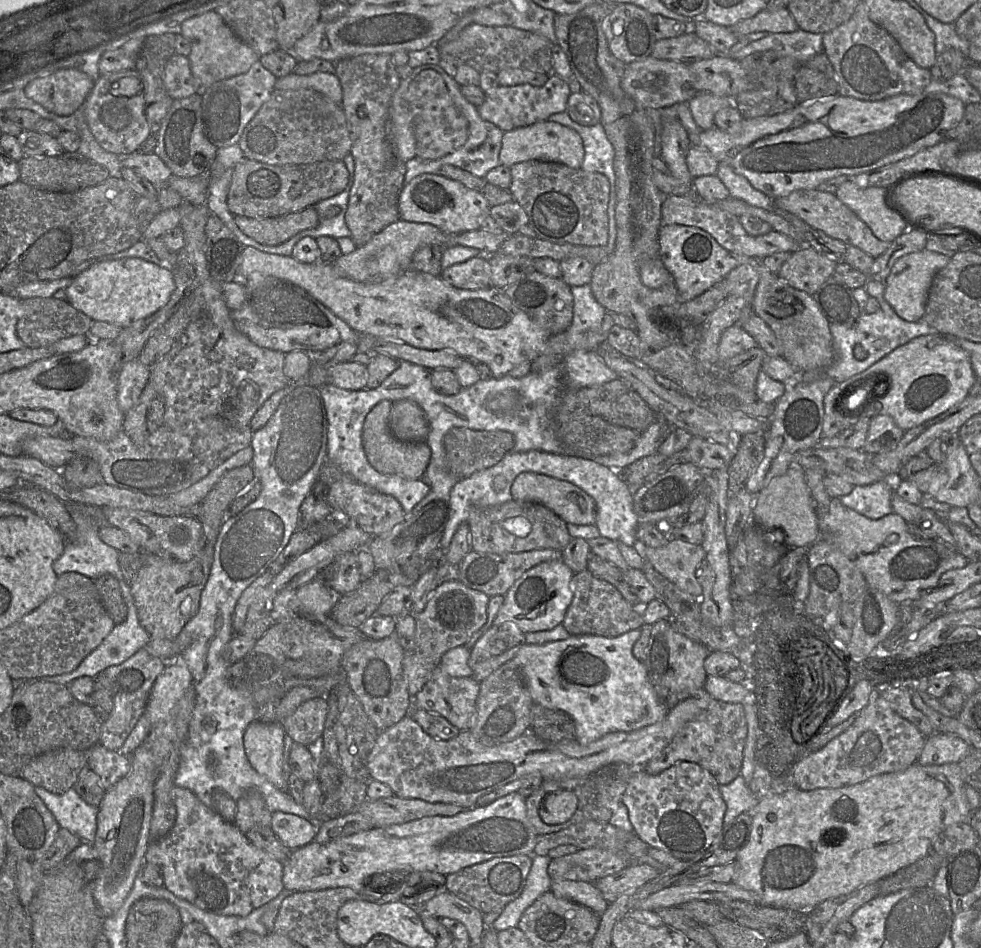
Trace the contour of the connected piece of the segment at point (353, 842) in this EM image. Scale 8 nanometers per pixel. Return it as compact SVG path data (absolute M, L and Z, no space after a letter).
M513 792L489 805L465 809L453 816L426 816L402 824L371 827L326 844L313 840L292 850L289 859L283 863L283 885L285 889L292 892L335 887L352 887L362 890L364 880L367 882L369 879L375 880L374 877L398 876L391 874L401 871L431 871L448 875L496 857L534 855L538 836L527 817L526 797Z

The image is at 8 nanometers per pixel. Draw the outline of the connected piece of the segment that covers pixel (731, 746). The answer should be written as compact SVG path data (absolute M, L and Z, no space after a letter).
M705 689L698 690L690 698L697 699L697 705L701 708L702 713L696 720L686 723L670 744L644 766L644 770L650 775L658 775L677 763L688 761L696 763L709 771L719 785L729 784L741 774L743 764L744 747L748 735L744 705L742 703L726 703L714 699Z

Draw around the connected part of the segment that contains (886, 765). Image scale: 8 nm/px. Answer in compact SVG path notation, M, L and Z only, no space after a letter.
M876 694L847 730L794 765L791 781L801 790L841 788L872 776L900 772L917 763L925 742L926 737L916 726L888 707L887 702Z

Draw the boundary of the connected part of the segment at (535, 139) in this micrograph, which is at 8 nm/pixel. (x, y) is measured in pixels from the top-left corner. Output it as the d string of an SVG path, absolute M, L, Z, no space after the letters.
M541 121L530 126L504 132L499 152L500 164L510 168L529 160L556 162L573 169L581 169L584 146L580 135L572 128L553 121Z

